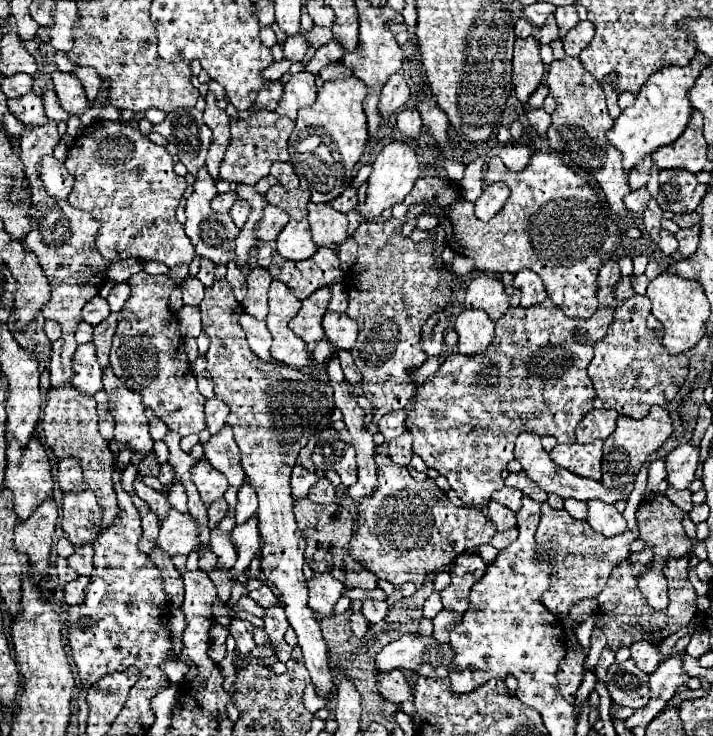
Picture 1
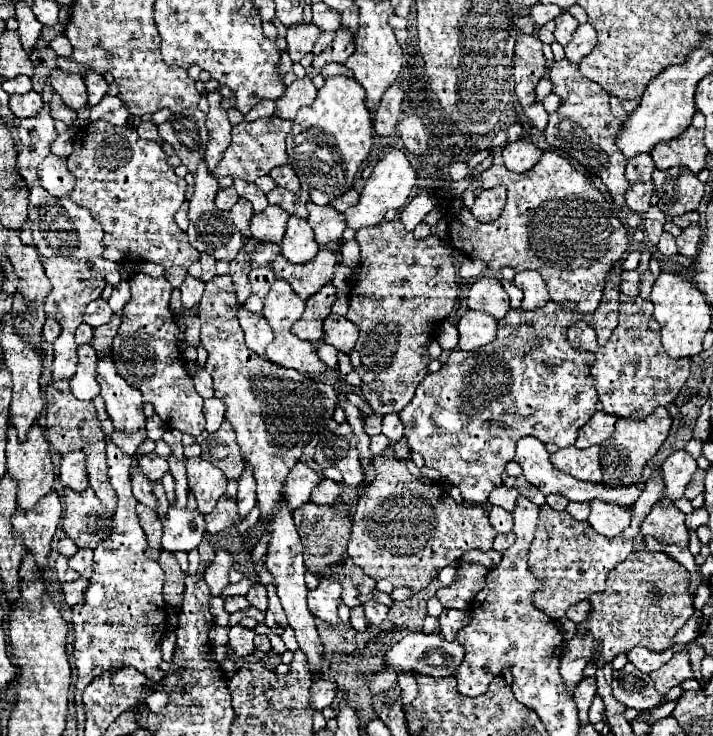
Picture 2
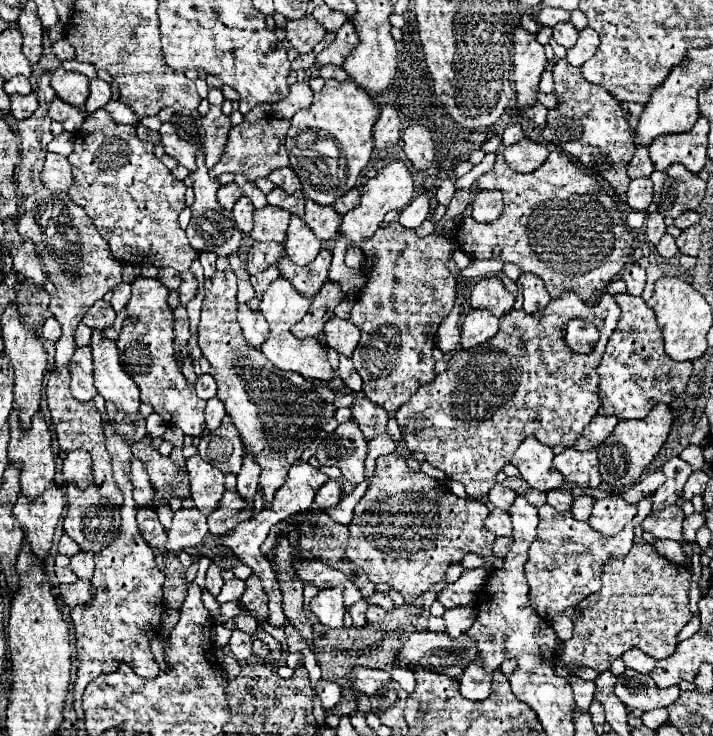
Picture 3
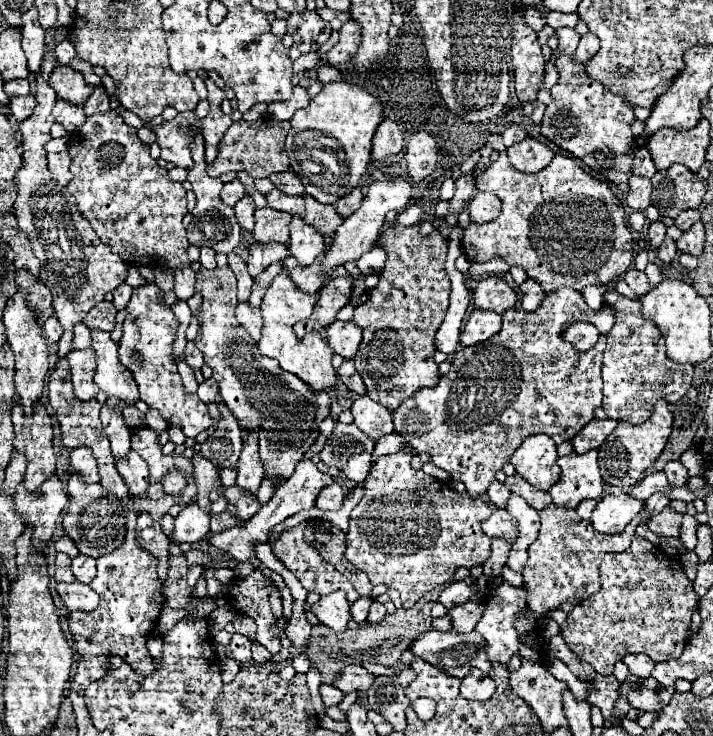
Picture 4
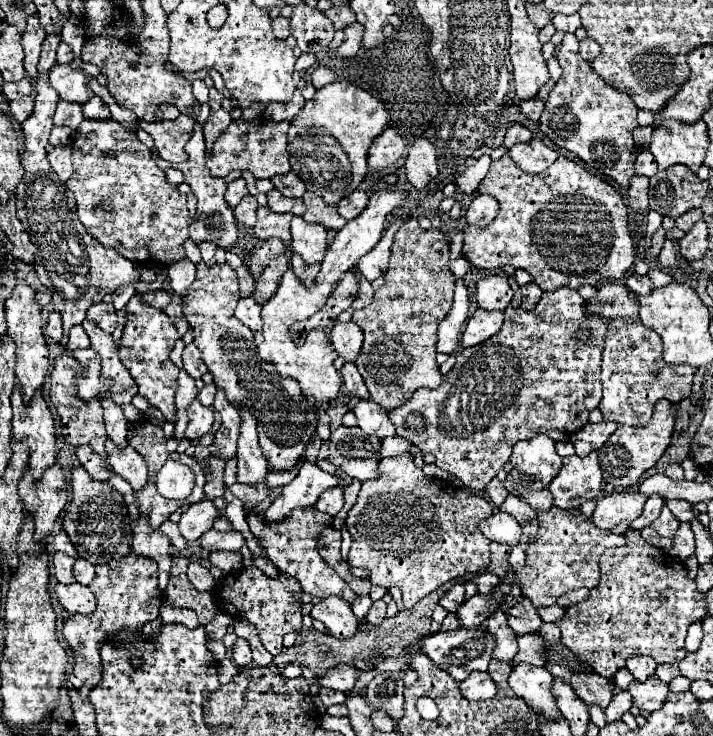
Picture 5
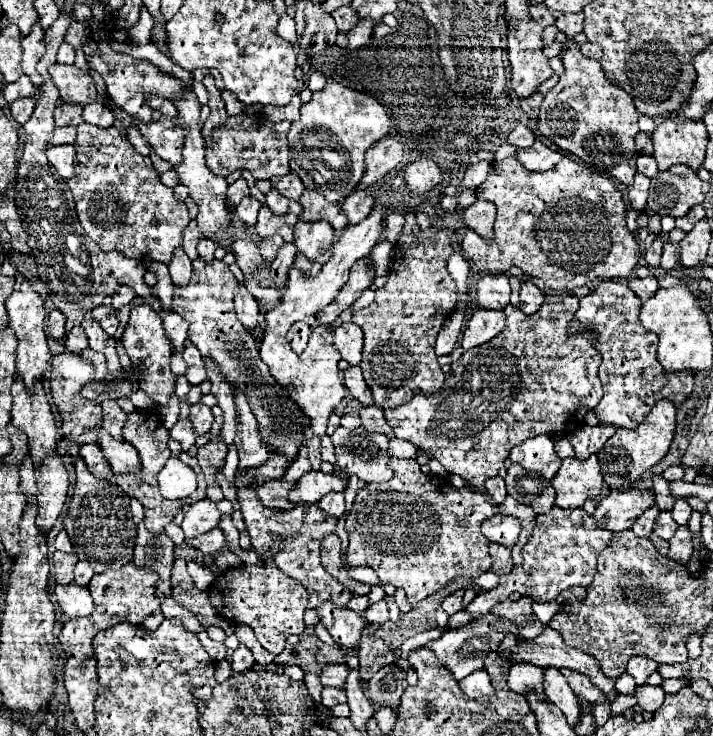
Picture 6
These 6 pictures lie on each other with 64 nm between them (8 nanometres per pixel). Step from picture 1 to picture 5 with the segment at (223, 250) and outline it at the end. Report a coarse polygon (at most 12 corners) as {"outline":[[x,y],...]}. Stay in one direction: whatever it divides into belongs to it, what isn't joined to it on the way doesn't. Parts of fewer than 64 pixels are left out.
{"outline":[[202,126],[186,144],[184,172],[198,200],[190,240],[234,248],[238,226],[226,182],[206,168]]}

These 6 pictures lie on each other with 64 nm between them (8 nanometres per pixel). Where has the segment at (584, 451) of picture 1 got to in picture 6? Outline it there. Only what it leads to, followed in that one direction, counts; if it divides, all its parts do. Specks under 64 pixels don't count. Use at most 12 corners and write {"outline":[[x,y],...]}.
{"outline":[[596,454],[564,458],[552,486],[556,506],[582,508],[604,485]]}

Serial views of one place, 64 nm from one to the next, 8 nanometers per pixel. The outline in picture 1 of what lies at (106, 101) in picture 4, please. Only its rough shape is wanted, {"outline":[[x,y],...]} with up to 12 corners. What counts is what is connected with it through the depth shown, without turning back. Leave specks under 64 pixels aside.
{"outline":[[76,66],[72,74],[82,80],[88,100],[98,96],[102,86],[94,68]]}

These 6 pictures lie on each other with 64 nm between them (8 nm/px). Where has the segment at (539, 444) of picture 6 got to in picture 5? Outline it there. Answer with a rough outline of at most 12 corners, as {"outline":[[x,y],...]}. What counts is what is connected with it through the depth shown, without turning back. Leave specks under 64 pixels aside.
{"outline":[[540,434],[512,450],[512,466],[548,486],[560,472],[554,440]]}

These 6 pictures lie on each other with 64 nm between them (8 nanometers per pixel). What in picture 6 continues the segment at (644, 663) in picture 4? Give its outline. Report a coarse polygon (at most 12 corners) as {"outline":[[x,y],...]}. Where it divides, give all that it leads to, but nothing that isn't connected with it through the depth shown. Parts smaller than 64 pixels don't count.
{"outline":[[636,656],[628,662],[626,672],[636,684],[658,670],[654,660]]}

